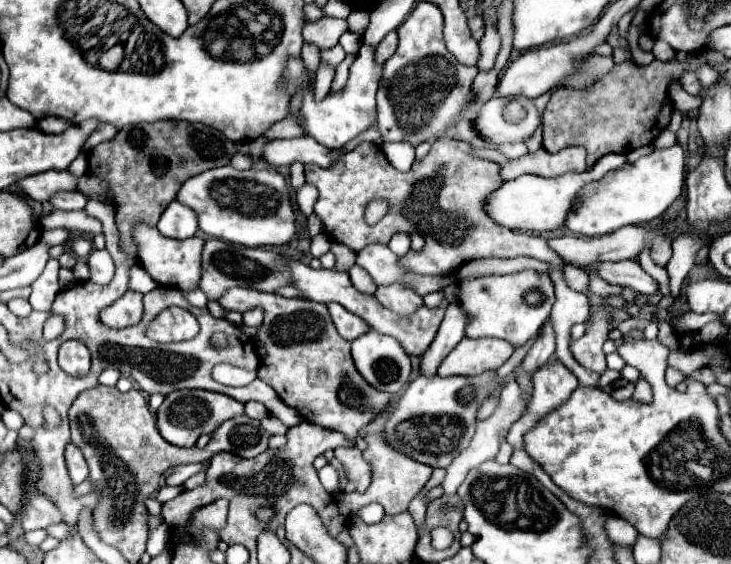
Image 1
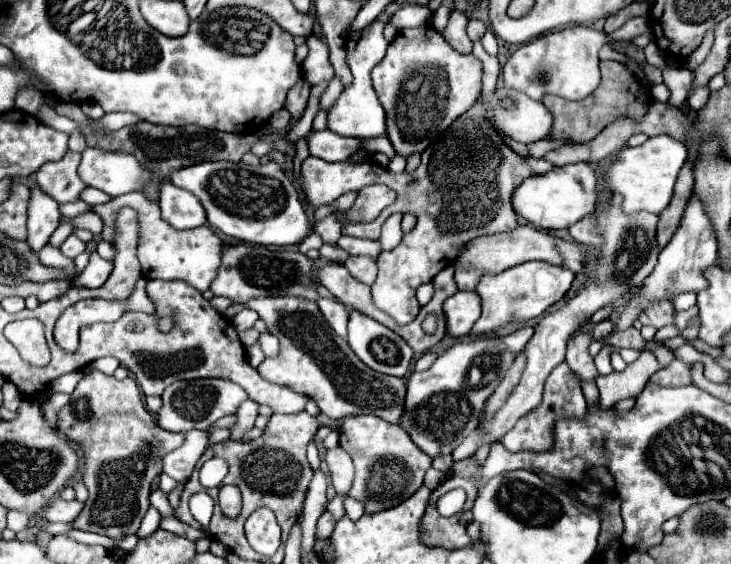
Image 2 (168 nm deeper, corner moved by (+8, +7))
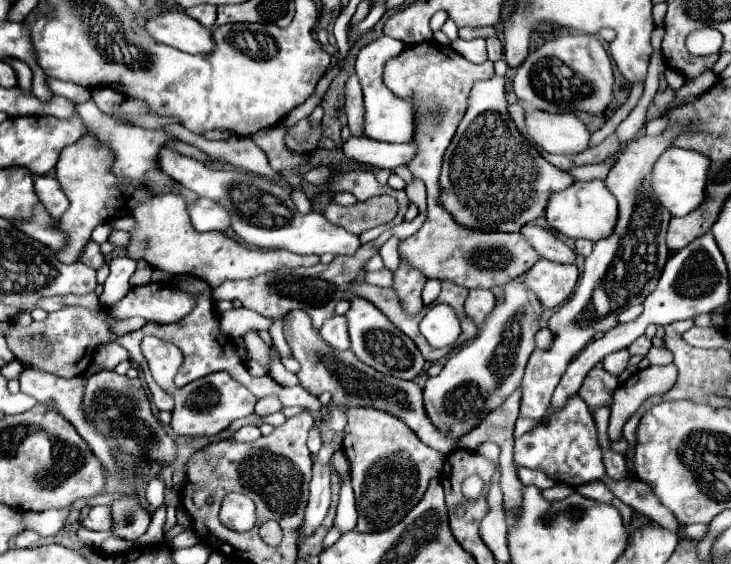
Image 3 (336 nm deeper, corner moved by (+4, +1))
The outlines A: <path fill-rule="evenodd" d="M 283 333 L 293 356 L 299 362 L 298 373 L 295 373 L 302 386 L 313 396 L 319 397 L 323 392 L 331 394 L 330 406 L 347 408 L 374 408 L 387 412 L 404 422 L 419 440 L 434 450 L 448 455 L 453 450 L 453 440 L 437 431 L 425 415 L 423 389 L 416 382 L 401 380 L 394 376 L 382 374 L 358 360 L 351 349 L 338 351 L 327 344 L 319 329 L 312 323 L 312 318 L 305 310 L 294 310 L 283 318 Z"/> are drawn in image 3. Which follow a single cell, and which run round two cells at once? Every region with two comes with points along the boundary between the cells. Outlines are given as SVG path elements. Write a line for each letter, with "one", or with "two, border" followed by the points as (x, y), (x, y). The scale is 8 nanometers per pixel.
A: one

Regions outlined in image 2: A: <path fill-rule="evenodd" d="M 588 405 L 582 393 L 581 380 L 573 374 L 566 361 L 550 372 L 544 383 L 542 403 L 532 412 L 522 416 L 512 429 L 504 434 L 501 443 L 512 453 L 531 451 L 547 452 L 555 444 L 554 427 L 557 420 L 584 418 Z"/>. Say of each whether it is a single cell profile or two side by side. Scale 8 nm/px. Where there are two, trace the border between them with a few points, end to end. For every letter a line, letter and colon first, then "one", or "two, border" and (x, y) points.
A: one

